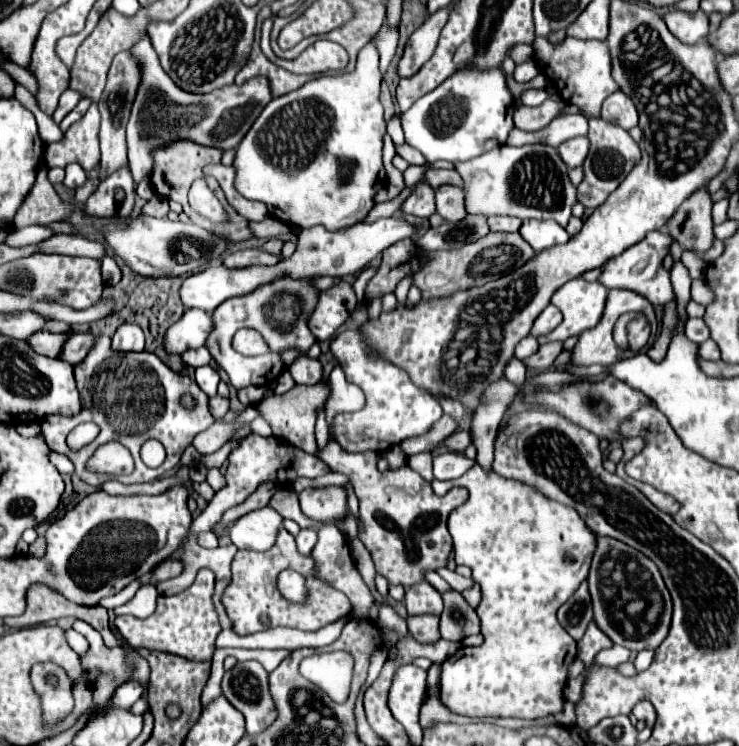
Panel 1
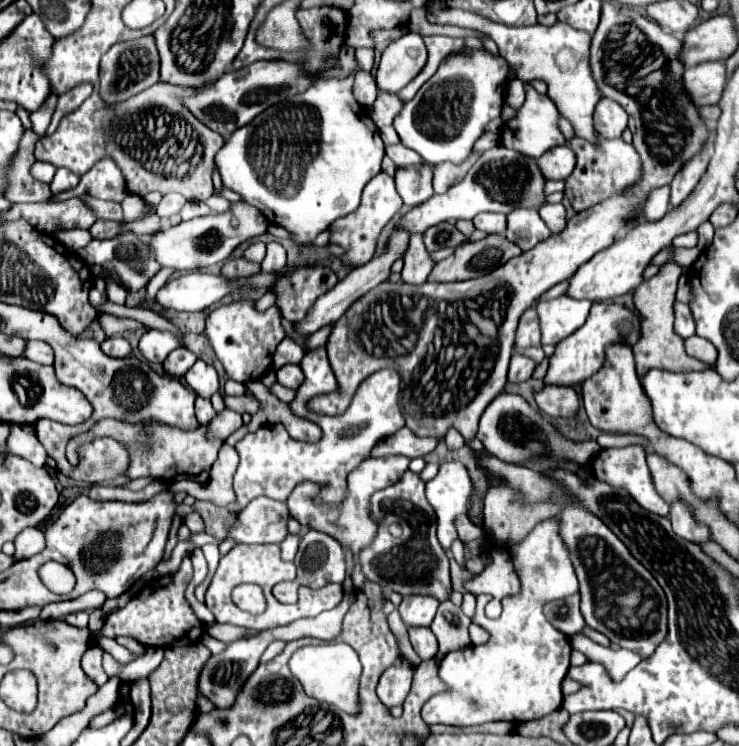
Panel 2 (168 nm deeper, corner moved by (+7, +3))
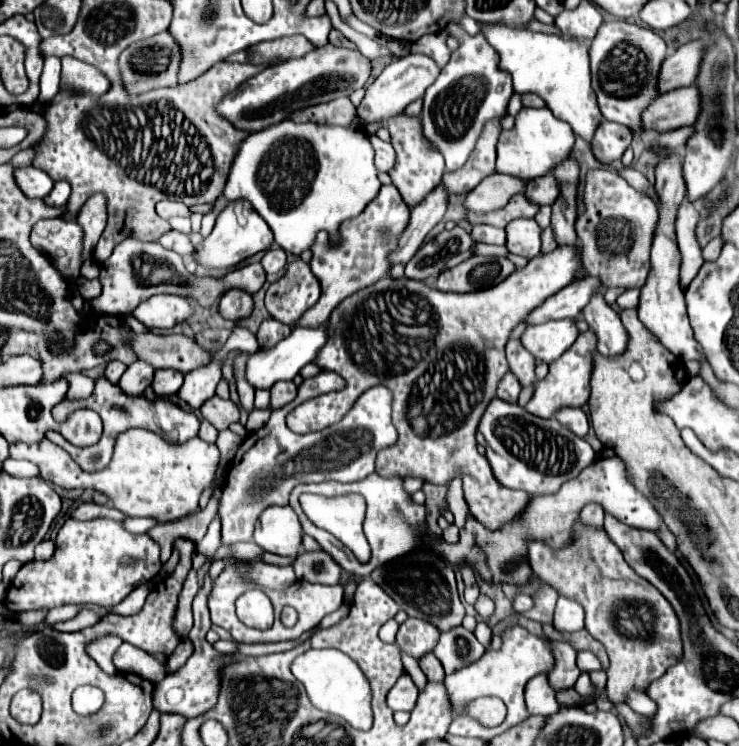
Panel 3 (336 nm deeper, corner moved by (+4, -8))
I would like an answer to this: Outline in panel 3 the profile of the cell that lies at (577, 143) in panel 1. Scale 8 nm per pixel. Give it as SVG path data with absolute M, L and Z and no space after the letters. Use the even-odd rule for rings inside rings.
M554 175L530 179L526 183L526 195L536 205L552 205L560 197L560 181Z

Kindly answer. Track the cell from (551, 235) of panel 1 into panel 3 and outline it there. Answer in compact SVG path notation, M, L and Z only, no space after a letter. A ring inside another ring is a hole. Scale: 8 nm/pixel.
M514 219L506 225L506 235L508 235L506 247L510 253L534 259L536 255L540 255L542 247L540 233L542 229L536 223L536 219Z

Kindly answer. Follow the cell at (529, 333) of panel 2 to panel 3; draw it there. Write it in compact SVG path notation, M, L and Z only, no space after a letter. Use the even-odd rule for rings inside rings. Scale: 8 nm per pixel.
M512 339L506 345L506 359L510 363L510 371L514 375L518 375L522 385L530 385L536 381L534 375L534 367L536 367L536 359L534 355L522 345L520 339Z

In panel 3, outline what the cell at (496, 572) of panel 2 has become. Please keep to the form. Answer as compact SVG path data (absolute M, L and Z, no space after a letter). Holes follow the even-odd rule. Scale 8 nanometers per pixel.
M516 593L514 601L512 601L512 607L514 607L516 613L524 613L524 611L528 611L532 607L532 599L528 595L524 595L524 593Z

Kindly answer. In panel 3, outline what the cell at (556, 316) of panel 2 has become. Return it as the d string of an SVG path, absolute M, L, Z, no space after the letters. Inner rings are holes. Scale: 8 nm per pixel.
M574 319L548 321L542 325L532 325L524 331L522 343L538 361L558 359L580 335Z

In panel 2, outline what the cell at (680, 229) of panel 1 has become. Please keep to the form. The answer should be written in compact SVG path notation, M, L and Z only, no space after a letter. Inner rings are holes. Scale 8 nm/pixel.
M707 144L707 148L703 148L703 152L699 152L699 156L695 156L695 160L689 160L677 172L675 180L671 182L671 206L679 206L693 192L693 188L701 180L703 172L707 170L707 160L711 158L711 146L713 144Z

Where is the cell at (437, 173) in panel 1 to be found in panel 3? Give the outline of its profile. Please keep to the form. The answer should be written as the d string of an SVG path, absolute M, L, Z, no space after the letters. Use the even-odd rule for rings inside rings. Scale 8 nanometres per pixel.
M376 135L370 137L370 143L372 143L374 151L376 151L376 167L378 167L378 171L390 171L396 165L394 147L390 143L380 141Z

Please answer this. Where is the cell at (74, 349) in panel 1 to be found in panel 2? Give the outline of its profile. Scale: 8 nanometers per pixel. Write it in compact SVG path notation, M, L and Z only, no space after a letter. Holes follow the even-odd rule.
M27 340L27 348L23 356L27 356L27 360L33 360L37 364L53 364L51 346L41 340Z

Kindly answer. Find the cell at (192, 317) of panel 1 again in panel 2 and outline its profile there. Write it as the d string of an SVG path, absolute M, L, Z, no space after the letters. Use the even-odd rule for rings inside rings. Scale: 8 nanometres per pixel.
M147 330L139 340L139 352L147 362L161 364L171 350L179 348L177 338L171 332L159 332L159 330Z

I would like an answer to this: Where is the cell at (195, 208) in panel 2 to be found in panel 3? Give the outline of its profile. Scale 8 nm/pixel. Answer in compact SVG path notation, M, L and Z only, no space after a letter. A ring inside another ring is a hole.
M216 203L214 211L210 211L210 213L206 213L206 215L204 215L204 219L202 219L202 227L200 227L200 235L202 235L202 237L206 237L206 235L212 231L214 221L216 221L216 217L218 217L220 209L222 209L222 205L218 205L218 203Z

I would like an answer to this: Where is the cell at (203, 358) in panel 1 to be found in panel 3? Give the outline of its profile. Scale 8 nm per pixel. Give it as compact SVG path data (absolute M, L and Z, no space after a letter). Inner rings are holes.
M158 369L154 373L154 381L152 387L160 397L168 397L178 393L178 389L184 383L184 373L178 369Z

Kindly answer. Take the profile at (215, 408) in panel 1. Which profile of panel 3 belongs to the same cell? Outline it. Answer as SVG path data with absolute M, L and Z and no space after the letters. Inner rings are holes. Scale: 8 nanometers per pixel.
M202 419L202 425L200 425L200 433L198 433L198 437L200 437L200 439L206 439L208 443L214 443L214 441L216 441L216 435L218 435L216 427L214 427L210 421Z

